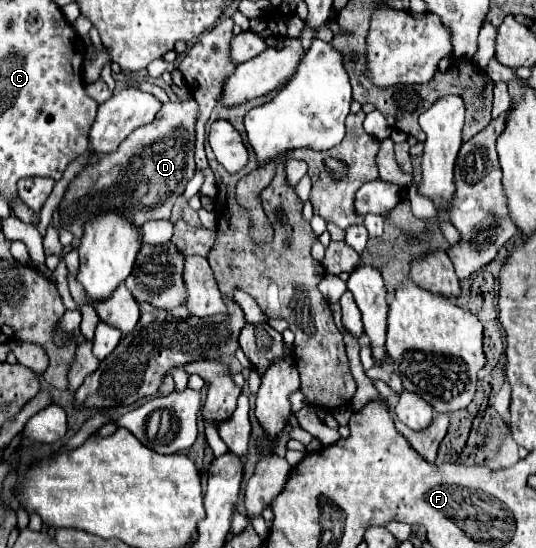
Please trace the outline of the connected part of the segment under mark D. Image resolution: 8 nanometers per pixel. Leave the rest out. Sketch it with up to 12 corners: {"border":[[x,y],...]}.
{"border":[[167,102],[67,186],[75,240],[101,208],[169,220],[195,170],[197,102]]}

